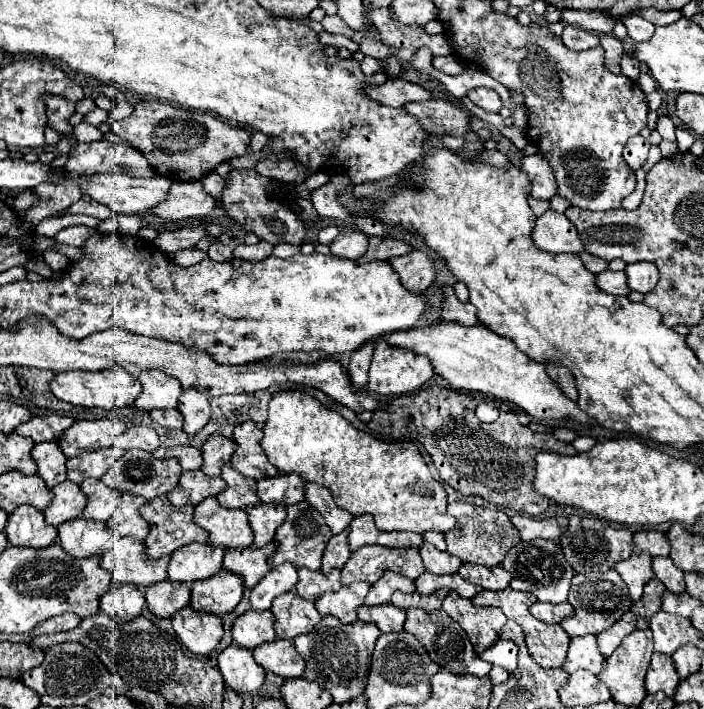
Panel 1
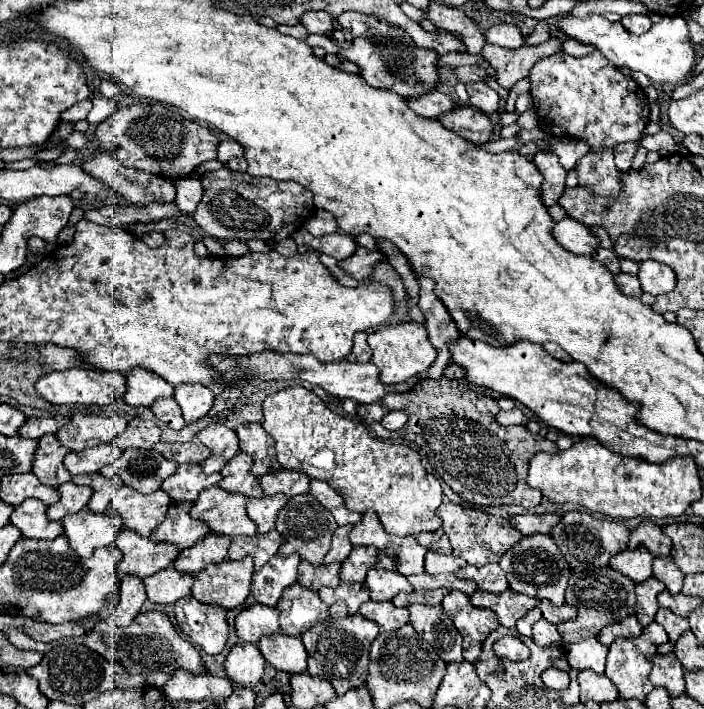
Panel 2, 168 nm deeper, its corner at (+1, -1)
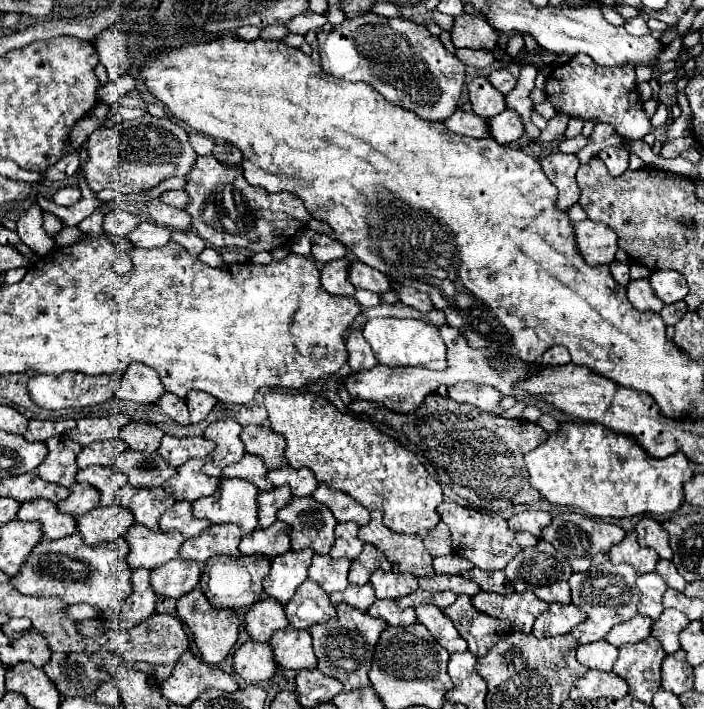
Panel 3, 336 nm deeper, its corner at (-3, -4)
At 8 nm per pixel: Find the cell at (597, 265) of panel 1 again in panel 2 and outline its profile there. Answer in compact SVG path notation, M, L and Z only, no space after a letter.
M598 248L594 254L592 254L594 260L602 262L612 274L620 274L620 264L618 264L618 256L612 252L612 250L606 250L606 248Z

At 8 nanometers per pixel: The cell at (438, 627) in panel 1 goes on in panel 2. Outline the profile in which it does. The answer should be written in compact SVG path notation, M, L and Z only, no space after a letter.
M412 604L410 610L410 624L416 632L430 642L444 662L462 662L462 636L456 630L454 622L444 614L442 606L424 606Z

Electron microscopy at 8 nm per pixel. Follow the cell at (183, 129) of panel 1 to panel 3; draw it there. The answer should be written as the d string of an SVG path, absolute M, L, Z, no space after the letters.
M146 113L136 121L122 121L114 127L98 127L88 137L88 161L84 177L92 191L116 189L122 193L138 193L160 185L168 177L188 175L196 165L198 153L188 141L188 131L172 117L154 117Z

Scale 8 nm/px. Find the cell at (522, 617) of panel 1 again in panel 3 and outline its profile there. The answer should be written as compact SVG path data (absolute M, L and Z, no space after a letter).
M480 591L476 597L472 597L472 603L478 611L498 617L514 631L522 633L528 633L536 621L536 615L548 609L548 603L540 601L532 591L512 593L512 595Z

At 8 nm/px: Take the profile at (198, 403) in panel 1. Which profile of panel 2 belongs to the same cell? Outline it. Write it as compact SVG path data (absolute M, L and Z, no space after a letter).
M182 384L182 386L176 386L174 398L184 412L186 424L192 424L210 412L214 402L214 392L208 386Z

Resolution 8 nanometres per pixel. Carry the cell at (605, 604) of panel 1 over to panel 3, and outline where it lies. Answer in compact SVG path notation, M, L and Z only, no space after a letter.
M610 561L598 565L594 571L588 573L572 573L568 585L572 589L572 603L580 605L582 611L588 615L582 625L572 629L572 635L578 639L580 645L604 639L604 635L618 623L630 621L638 611L640 593L636 587L636 571L630 565L612 565Z

